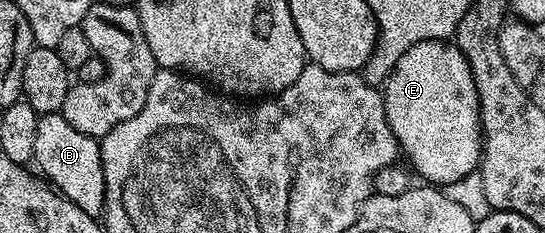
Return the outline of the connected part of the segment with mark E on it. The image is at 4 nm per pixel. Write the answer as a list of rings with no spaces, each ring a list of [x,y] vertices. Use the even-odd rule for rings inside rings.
[[[428,39],[411,45],[399,57],[395,69],[383,84],[387,121],[397,138],[398,148],[409,158],[408,166],[433,185],[446,185],[478,170],[483,150],[481,106],[467,57],[456,42]]]

